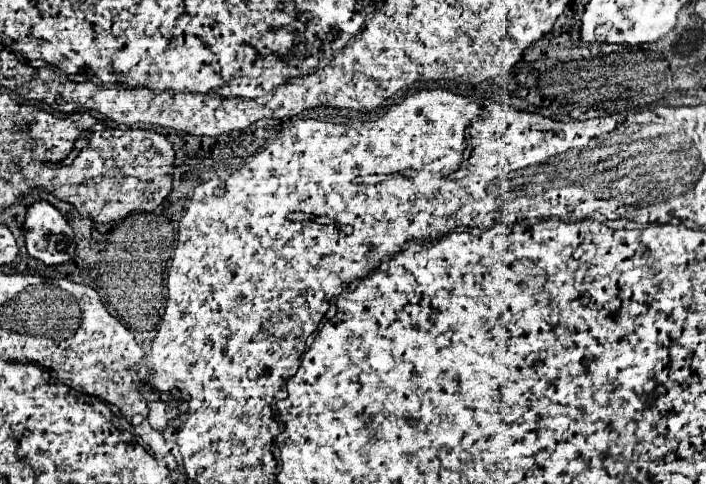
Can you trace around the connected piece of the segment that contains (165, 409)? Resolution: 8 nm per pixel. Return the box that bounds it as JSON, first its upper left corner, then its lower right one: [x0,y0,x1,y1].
[148,401,178,431]

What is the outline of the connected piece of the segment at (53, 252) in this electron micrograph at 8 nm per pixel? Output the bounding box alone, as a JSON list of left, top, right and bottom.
[22,199,74,265]

